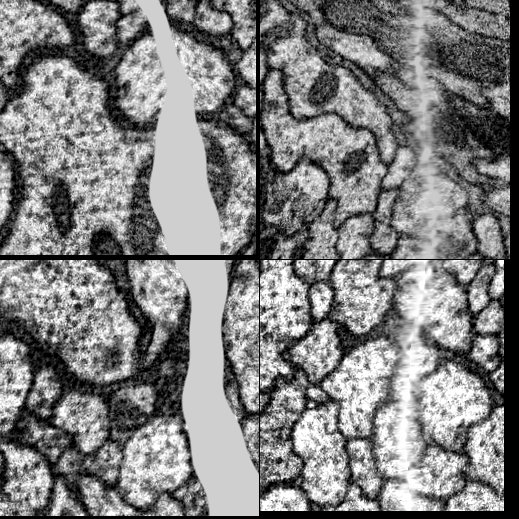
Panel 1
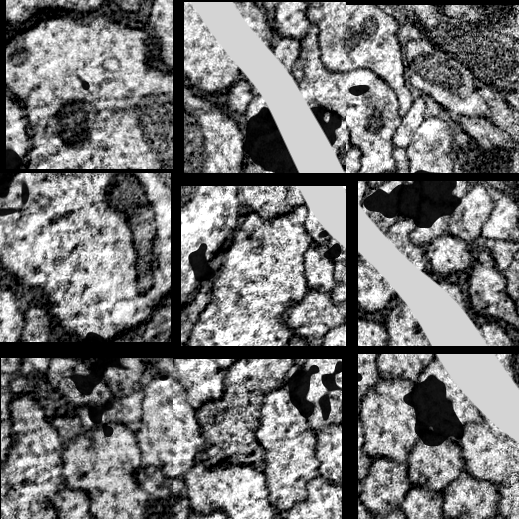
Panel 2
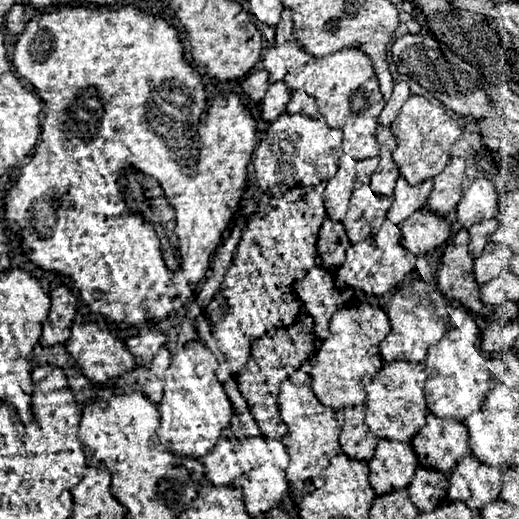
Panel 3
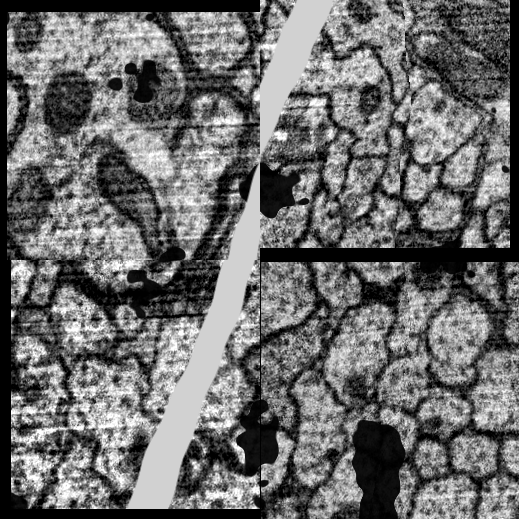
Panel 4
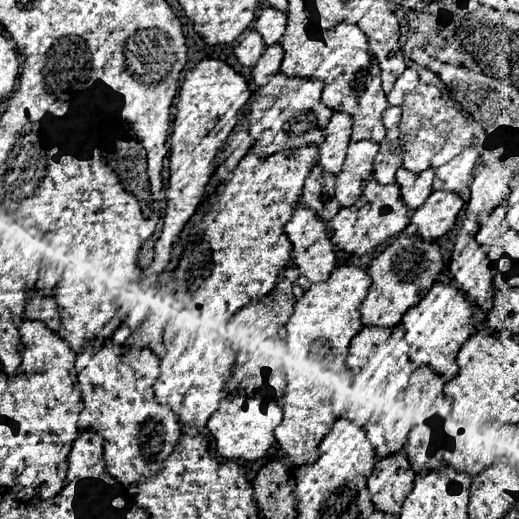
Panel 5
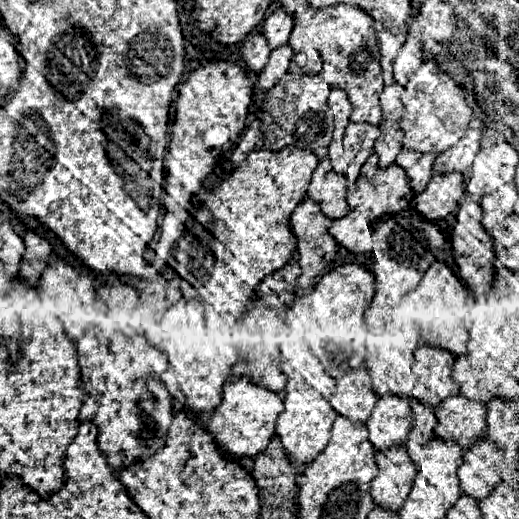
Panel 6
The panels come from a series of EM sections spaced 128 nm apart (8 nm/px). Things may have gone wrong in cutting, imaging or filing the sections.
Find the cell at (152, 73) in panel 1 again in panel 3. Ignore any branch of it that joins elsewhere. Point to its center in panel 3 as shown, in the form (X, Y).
(226, 44)

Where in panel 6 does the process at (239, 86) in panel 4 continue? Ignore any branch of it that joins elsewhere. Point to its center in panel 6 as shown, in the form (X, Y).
(256, 52)

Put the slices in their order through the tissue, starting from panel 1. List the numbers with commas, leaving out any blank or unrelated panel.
1, 2, 3, 4, 5, 6

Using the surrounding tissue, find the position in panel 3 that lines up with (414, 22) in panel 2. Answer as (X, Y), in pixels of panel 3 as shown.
(396, 14)

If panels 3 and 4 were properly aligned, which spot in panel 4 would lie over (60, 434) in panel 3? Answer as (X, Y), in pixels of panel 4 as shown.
(47, 418)

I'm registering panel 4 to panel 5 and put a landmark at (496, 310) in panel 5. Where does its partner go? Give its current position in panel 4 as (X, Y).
(511, 306)

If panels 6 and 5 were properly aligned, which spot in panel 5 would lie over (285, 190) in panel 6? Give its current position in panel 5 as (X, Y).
(280, 176)

